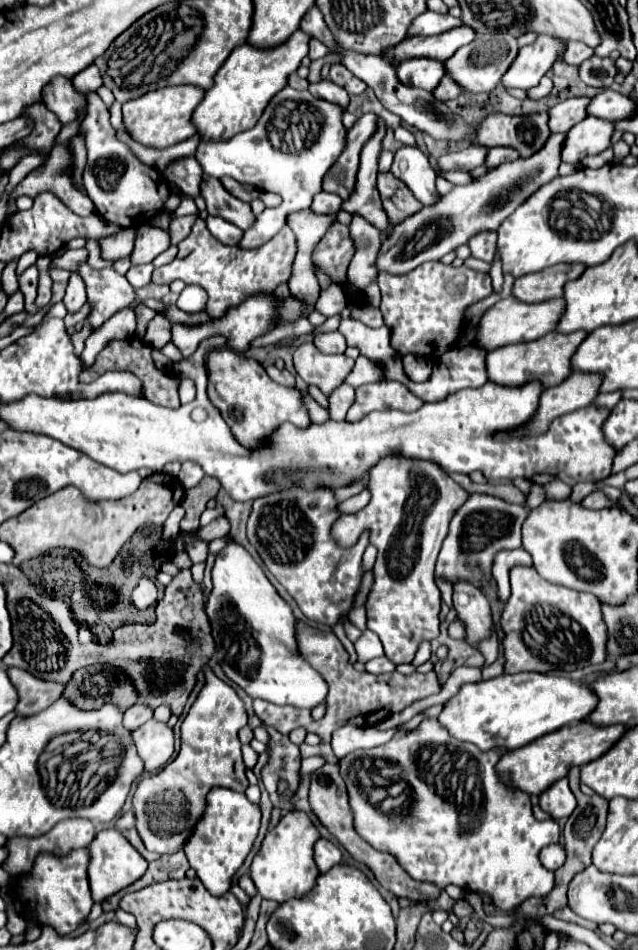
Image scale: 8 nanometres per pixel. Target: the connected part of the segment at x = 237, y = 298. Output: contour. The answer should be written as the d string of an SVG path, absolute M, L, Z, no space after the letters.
M197 219L189 237L179 243L177 257L171 263L153 271L153 283L169 285L171 281L181 279L185 285L199 285L209 295L207 315L223 317L229 309L239 307L247 297L255 293L273 293L277 285L287 283L291 279L295 253L297 253L297 241L287 225L261 247L241 249L217 241L205 227L205 221Z

